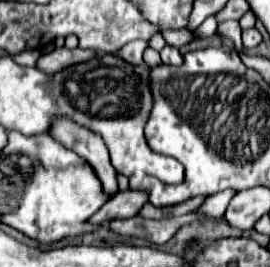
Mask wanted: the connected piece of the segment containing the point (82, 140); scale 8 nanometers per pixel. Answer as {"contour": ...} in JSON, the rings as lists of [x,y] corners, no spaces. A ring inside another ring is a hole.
{"contour":[[[60,118],[60,122],[56,122],[56,126],[48,130],[48,134],[68,150],[80,154],[94,168],[104,190],[108,194],[116,194],[116,170],[110,164],[110,156],[100,134],[92,134],[92,130],[84,130],[84,126],[76,126],[72,118]]]}

